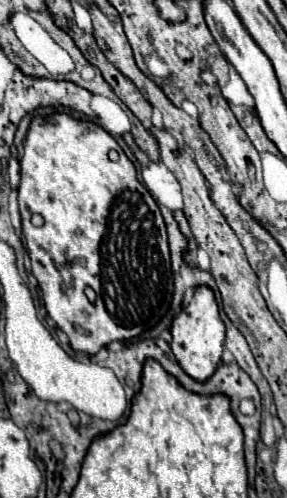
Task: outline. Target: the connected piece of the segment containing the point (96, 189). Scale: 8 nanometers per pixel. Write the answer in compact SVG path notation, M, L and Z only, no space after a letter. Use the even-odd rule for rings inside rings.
M64 112L34 116L20 158L18 204L32 274L38 280L44 306L56 326L68 334L74 350L92 356L108 342L138 338L144 330L156 326L168 312L174 282L164 218L152 194L138 180L134 164L102 126L76 120ZM112 148L120 154L118 162L108 160ZM32 214L40 214L44 226L36 228L30 222ZM86 286L96 290L94 304L84 294Z

